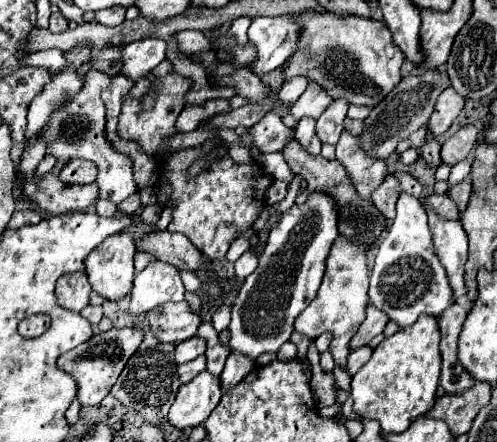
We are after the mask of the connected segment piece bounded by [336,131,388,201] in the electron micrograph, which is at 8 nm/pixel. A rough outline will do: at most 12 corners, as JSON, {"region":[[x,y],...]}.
{"region":[[342,133],[336,159],[358,195],[370,201],[388,175],[386,161],[364,155]]}

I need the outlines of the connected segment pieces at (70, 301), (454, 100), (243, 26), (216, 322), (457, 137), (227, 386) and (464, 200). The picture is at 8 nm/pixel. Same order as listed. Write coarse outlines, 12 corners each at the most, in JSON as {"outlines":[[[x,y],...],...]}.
{"outlines":[[[84,273],[60,277],[58,305],[80,313],[90,303]],[[452,87],[442,91],[428,121],[442,135],[464,107],[464,97]],[[238,17],[230,25],[232,37],[240,43],[246,41],[250,27],[248,17]],[[220,305],[212,325],[220,333],[230,325],[230,305]],[[474,125],[448,137],[440,157],[446,165],[464,161],[478,139]],[[232,351],[220,375],[222,391],[236,387],[254,363]],[[472,181],[458,183],[448,191],[450,199],[458,205],[458,213],[468,207]]]}

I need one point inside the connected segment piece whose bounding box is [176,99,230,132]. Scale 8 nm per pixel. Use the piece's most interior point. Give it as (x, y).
(189, 119)

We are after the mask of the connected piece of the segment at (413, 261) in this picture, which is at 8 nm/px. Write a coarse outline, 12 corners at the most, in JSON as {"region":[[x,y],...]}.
{"region":[[400,193],[372,305],[410,327],[452,305],[426,209]]}

